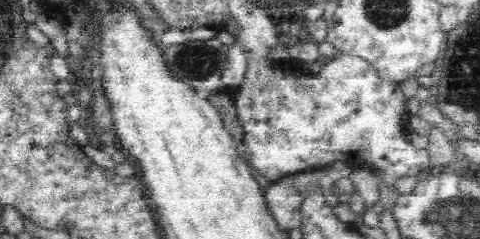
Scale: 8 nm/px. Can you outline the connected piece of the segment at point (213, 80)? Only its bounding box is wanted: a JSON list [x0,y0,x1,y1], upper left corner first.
[163,37,229,99]

